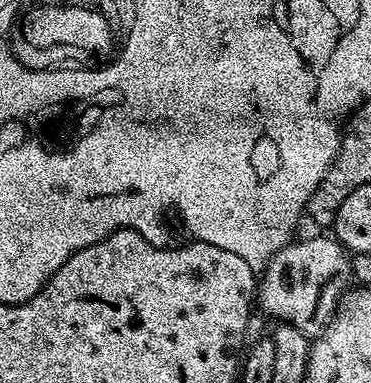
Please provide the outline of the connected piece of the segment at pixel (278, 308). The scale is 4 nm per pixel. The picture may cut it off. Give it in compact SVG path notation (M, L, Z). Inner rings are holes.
M326 235L326 237L309 237L306 241L297 239L283 246L268 265L264 266L262 273L265 274L262 277L260 274L259 284L255 289L256 304L258 301L262 311L267 316L274 317L272 319L274 322L294 325L296 329L303 331L306 337L312 339L329 324L330 315L336 313L343 294L350 288L353 267L350 254L332 236Z

